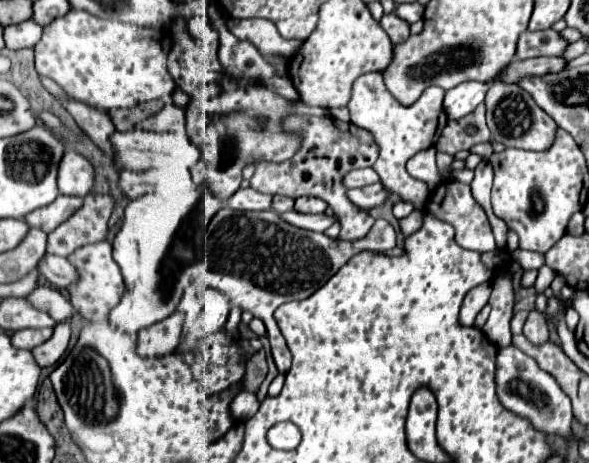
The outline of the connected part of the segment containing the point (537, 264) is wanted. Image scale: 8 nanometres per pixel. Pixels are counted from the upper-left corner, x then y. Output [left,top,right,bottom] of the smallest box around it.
[512,249,545,270]

